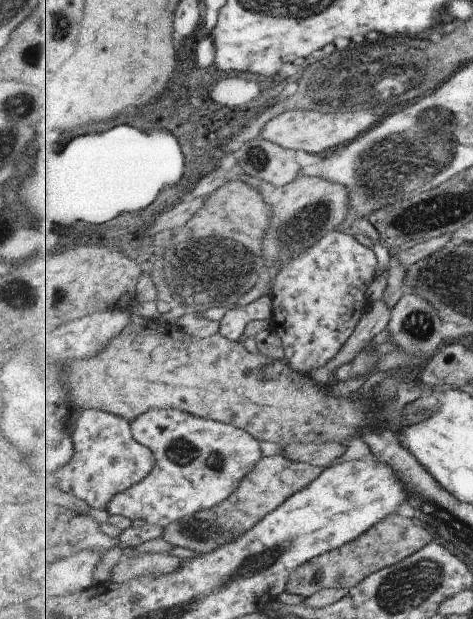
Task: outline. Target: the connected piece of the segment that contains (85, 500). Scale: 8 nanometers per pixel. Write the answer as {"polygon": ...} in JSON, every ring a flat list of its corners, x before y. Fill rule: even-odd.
{"polygon":[[87,409,73,439,76,455,72,462,54,471,62,498,83,508,107,509,120,492,136,486,152,473,156,454,133,434,131,421,104,410]]}

